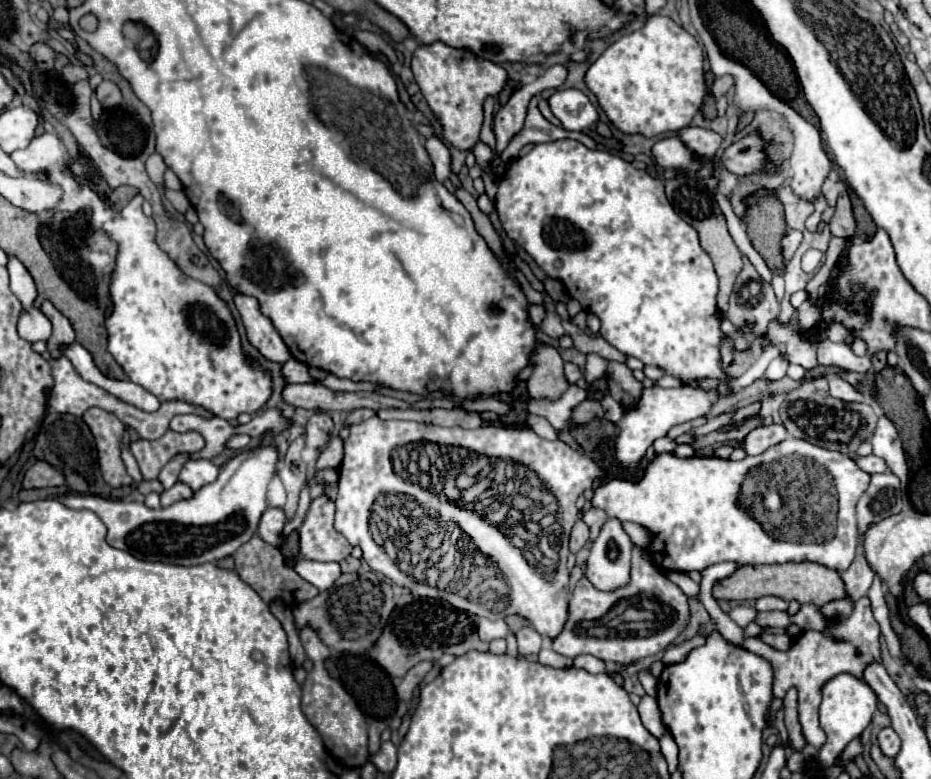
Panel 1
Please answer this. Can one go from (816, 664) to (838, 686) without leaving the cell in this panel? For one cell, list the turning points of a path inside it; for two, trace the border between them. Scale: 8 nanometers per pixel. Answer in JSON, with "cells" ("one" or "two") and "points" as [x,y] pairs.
{"cells":"two","points":[[819,721],[818,712],[822,701],[822,690],[827,681],[841,673],[848,673],[853,675],[853,677],[857,677],[857,679],[864,680]]}

